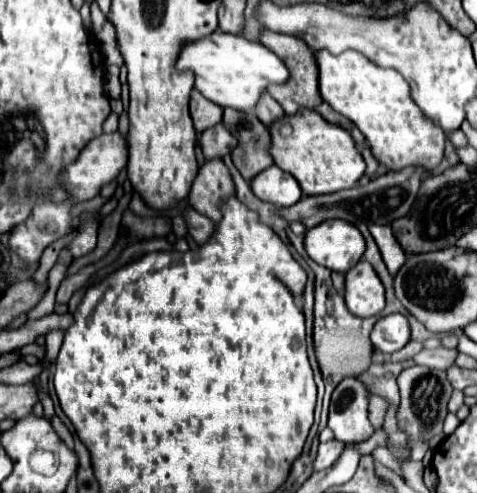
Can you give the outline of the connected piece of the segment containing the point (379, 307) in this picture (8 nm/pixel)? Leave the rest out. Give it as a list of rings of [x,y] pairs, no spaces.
[[[361,259],[345,273],[345,303],[357,317],[373,317],[383,311],[385,289],[369,261]]]

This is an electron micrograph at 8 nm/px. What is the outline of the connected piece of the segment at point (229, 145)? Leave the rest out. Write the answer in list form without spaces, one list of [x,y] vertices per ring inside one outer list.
[[[223,123],[203,131],[199,143],[201,143],[201,151],[203,151],[205,159],[221,159],[223,155],[231,153],[235,147],[235,139],[233,139],[233,135],[229,135],[229,131],[223,127]]]

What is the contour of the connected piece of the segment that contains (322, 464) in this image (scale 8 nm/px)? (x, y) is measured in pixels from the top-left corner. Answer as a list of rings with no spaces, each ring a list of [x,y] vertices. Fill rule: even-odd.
[[[331,439],[327,443],[321,443],[319,445],[319,455],[317,455],[317,461],[315,461],[315,471],[331,467],[339,459],[343,449],[345,449],[345,443],[341,443],[339,439]]]

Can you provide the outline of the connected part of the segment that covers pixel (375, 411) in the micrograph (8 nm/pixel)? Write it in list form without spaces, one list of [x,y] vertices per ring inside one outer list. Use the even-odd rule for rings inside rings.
[[[371,395],[371,403],[369,403],[369,421],[371,423],[383,423],[387,413],[387,401],[379,395]]]

